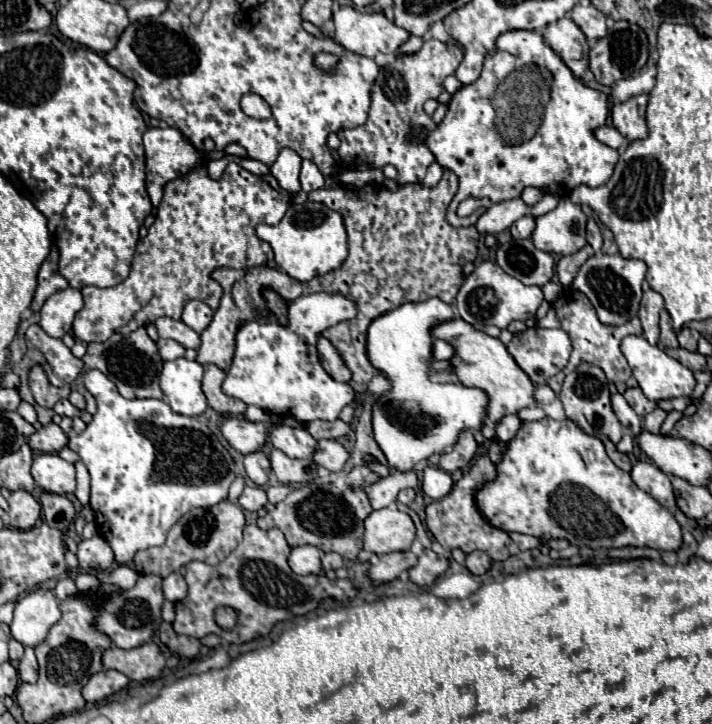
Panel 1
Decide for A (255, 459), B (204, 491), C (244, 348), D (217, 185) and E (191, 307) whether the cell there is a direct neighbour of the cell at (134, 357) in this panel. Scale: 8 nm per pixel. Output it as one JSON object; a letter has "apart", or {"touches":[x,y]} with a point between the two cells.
{"A":"apart","B":{"touches":[117,387]},"C":"apart","D":{"touches":[103,340]},"E":"apart"}

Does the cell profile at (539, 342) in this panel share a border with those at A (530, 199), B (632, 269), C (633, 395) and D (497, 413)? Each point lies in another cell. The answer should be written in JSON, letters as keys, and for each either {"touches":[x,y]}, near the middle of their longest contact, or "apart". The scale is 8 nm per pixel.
{"A":"apart","B":"apart","C":"apart","D":{"touches":[519,366]}}

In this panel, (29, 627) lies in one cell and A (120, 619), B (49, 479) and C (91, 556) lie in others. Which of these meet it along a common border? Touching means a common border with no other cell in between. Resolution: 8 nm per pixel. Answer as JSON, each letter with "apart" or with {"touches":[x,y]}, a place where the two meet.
{"A":"apart","B":"apart","C":"apart"}

